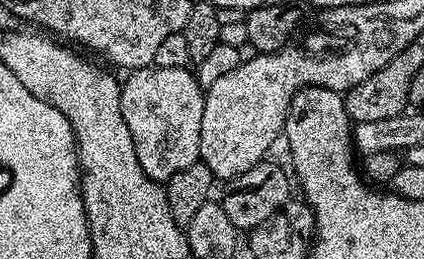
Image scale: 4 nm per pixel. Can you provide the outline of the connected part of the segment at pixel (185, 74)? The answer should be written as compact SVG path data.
M150 65L131 71L125 78L128 79L123 79L120 88L122 120L126 120L126 128L130 128L138 164L142 164L142 172L146 172L150 180L168 183L172 176L200 161L205 91L188 68Z

